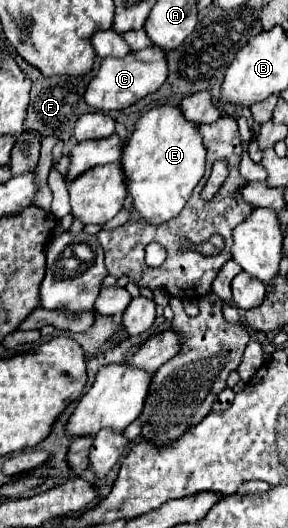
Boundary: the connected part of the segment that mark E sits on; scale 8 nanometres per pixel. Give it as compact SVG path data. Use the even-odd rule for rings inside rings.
M158 105L146 111L134 125L122 153L122 165L128 177L128 193L134 199L134 211L150 223L166 223L182 211L192 189L204 175L206 147L198 125L182 115L178 105Z

